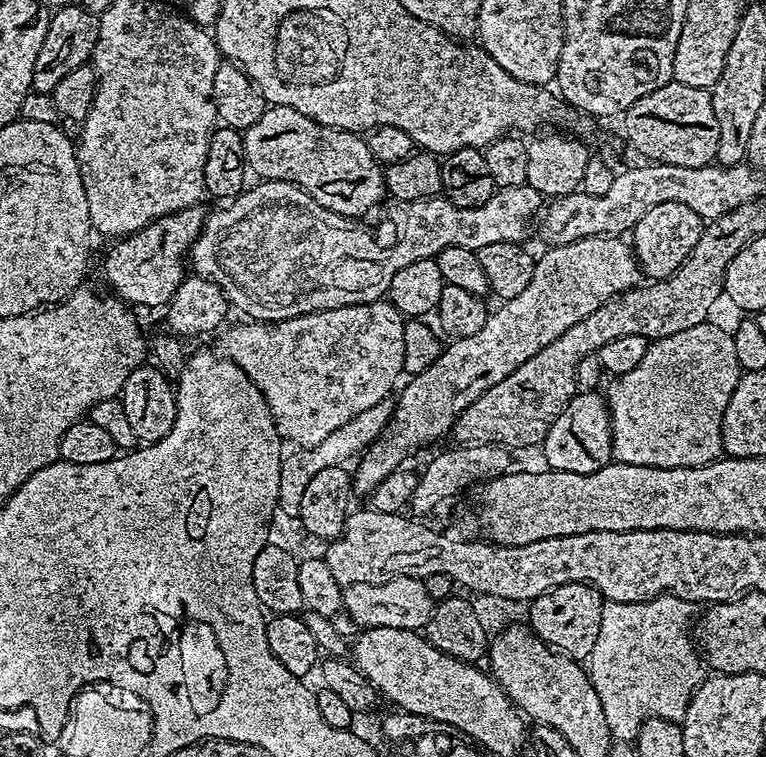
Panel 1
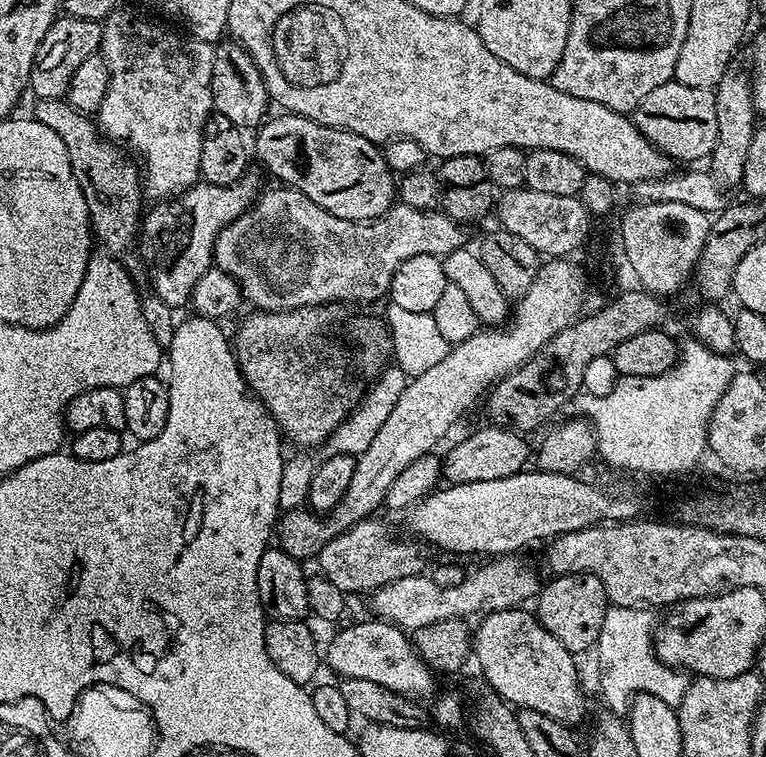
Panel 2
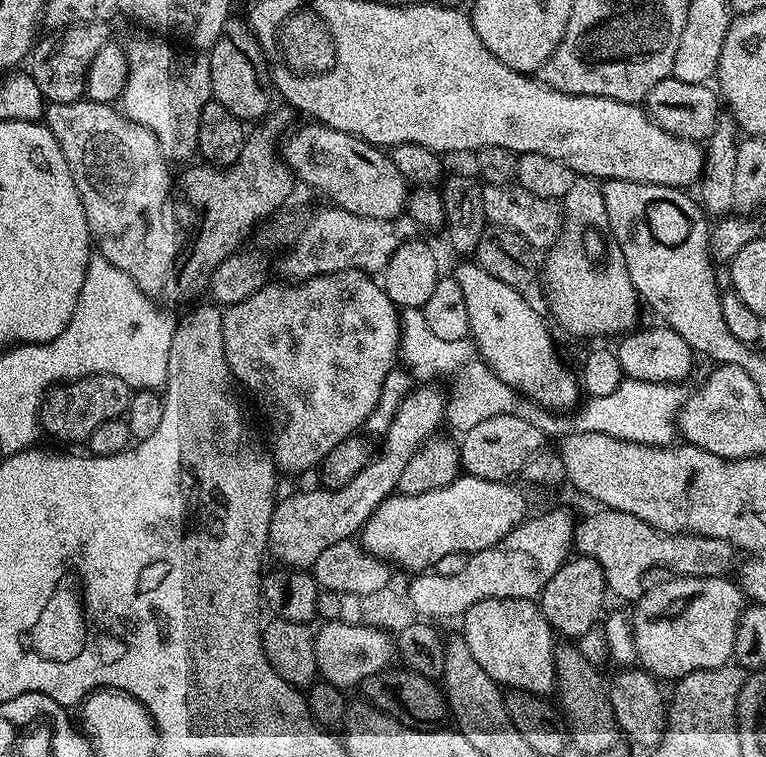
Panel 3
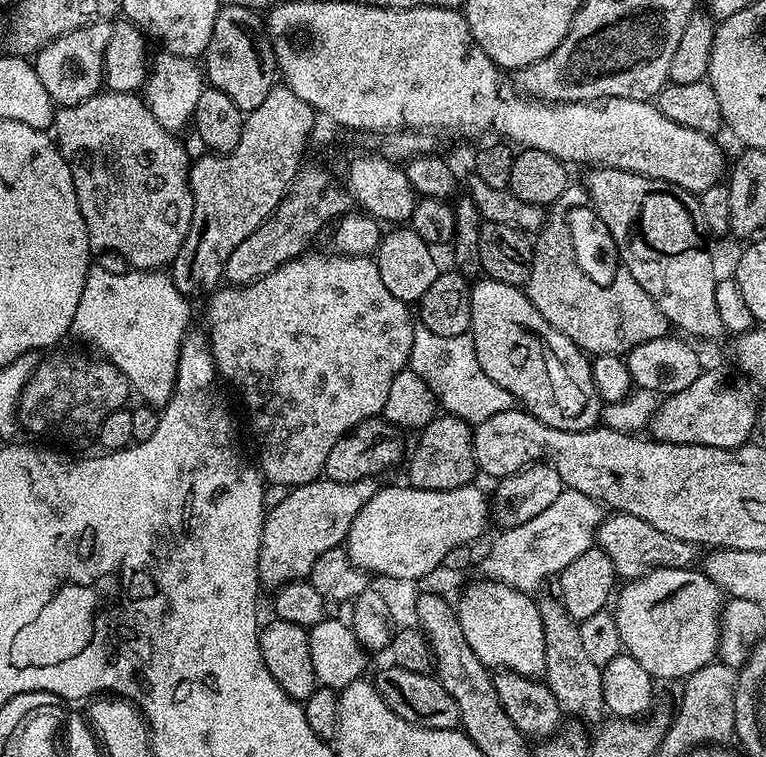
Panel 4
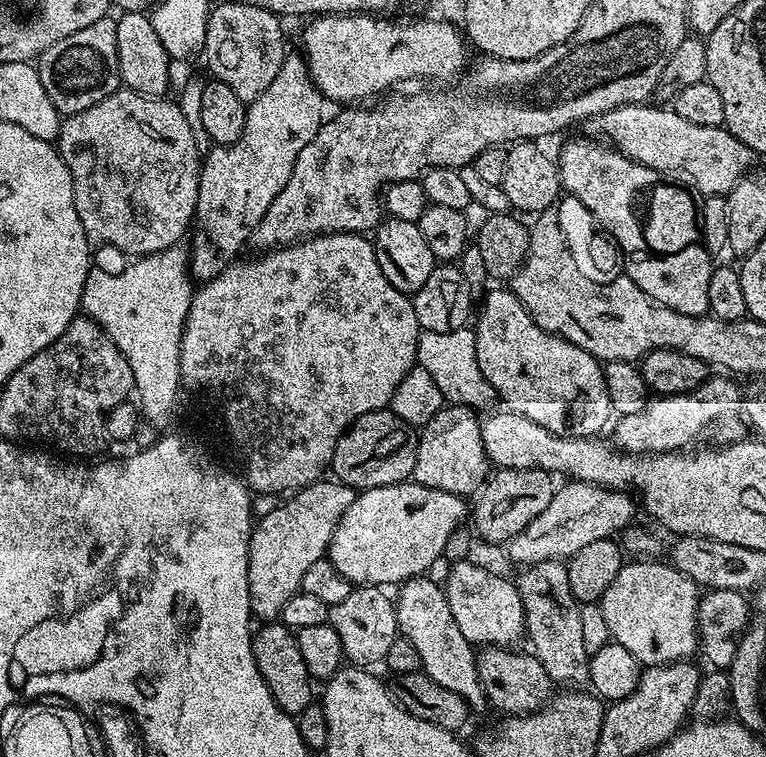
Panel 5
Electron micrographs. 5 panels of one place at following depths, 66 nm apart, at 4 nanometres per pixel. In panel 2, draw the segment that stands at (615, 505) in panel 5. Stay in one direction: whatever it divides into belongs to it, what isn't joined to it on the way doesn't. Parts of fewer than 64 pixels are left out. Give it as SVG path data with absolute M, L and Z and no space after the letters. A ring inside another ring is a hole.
M516 554L497 556L484 562L481 568L469 571L461 584L443 588L434 586L426 574L417 574L398 578L386 586L371 593L370 608L376 612L379 619L396 624L405 630L415 630L422 626L430 626L430 622L438 622L446 618L469 618L475 612L490 613L507 608L519 608L528 600L535 601L542 580L536 577L536 572L521 557Z

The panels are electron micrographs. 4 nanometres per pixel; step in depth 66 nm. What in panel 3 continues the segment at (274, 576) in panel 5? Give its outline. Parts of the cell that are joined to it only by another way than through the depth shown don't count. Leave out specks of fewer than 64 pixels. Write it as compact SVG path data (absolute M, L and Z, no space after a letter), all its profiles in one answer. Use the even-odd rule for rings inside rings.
M416 386L411 389L404 400L397 408L393 421L379 441L380 452L378 451L369 460L350 482L341 488L326 488L315 486L309 492L293 491L291 496L283 497L272 511L270 518L270 534L268 535L268 552L276 555L281 565L290 568L311 569L314 562L318 562L318 554L326 550L326 546L334 546L334 542L353 539L360 529L370 518L370 514L378 508L387 496L393 495L400 487L402 470L406 470L406 462L414 458L414 454L420 449L420 445L429 440L431 436L437 435L439 424L443 425L446 420L446 396L440 393L436 386Z

